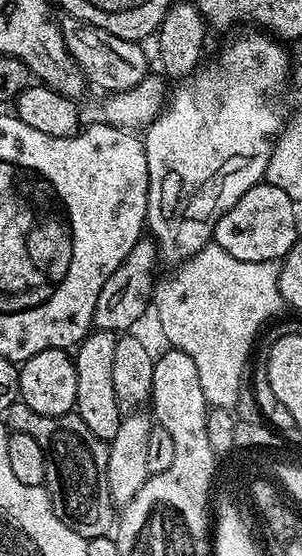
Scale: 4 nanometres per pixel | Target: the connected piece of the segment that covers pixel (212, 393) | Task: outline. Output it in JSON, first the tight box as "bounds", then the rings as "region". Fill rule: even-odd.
{"bounds":[152,242,283,409],"region":[[[213,242],[204,245],[198,253],[188,260],[183,260],[181,264],[173,269],[174,272],[166,281],[157,285],[156,291],[152,297],[152,306],[154,310],[158,310],[158,324],[162,327],[162,334],[168,340],[169,347],[184,350],[184,354],[188,354],[188,358],[192,358],[192,362],[196,362],[196,370],[200,373],[200,386],[204,389],[204,398],[207,405],[213,408],[237,409],[238,399],[242,396],[242,375],[247,375],[248,361],[251,359],[250,347],[254,344],[254,339],[258,336],[258,331],[262,328],[262,323],[269,316],[274,316],[278,312],[278,308],[283,307],[282,295],[280,294],[280,286],[278,285],[278,269],[279,265],[275,261],[260,262],[257,266],[247,266],[244,262],[240,262],[236,258],[232,258],[232,254],[228,254],[228,250],[221,248],[219,244]]]}

